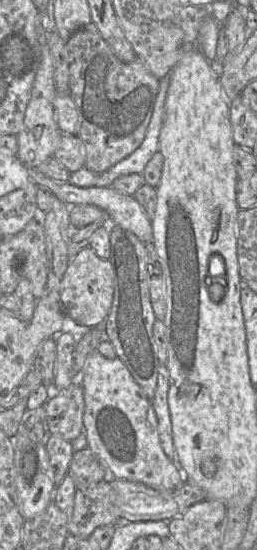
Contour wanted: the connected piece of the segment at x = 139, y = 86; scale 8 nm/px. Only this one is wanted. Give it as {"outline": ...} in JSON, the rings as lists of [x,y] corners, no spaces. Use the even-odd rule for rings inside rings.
{"outline":[[[92,21],[70,36],[66,49],[69,93],[80,117],[77,136],[84,145],[84,167],[102,173],[133,153],[143,142],[160,82],[139,58],[132,62],[120,60]]]}

